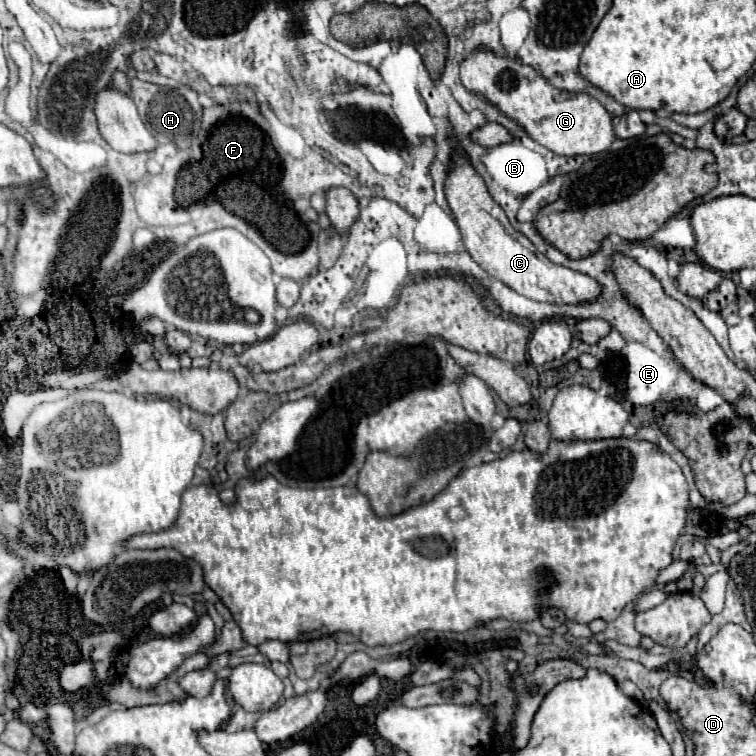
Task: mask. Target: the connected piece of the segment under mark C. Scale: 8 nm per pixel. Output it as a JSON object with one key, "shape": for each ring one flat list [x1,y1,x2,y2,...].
{"shape":[[456,146,454,150,454,166,446,176,444,192,468,254,488,274,514,288,518,294,538,302,588,302,588,298,596,298,600,286,596,286,592,278,550,262,522,232,512,228,504,210,490,196,484,178,478,174,462,146]]}

